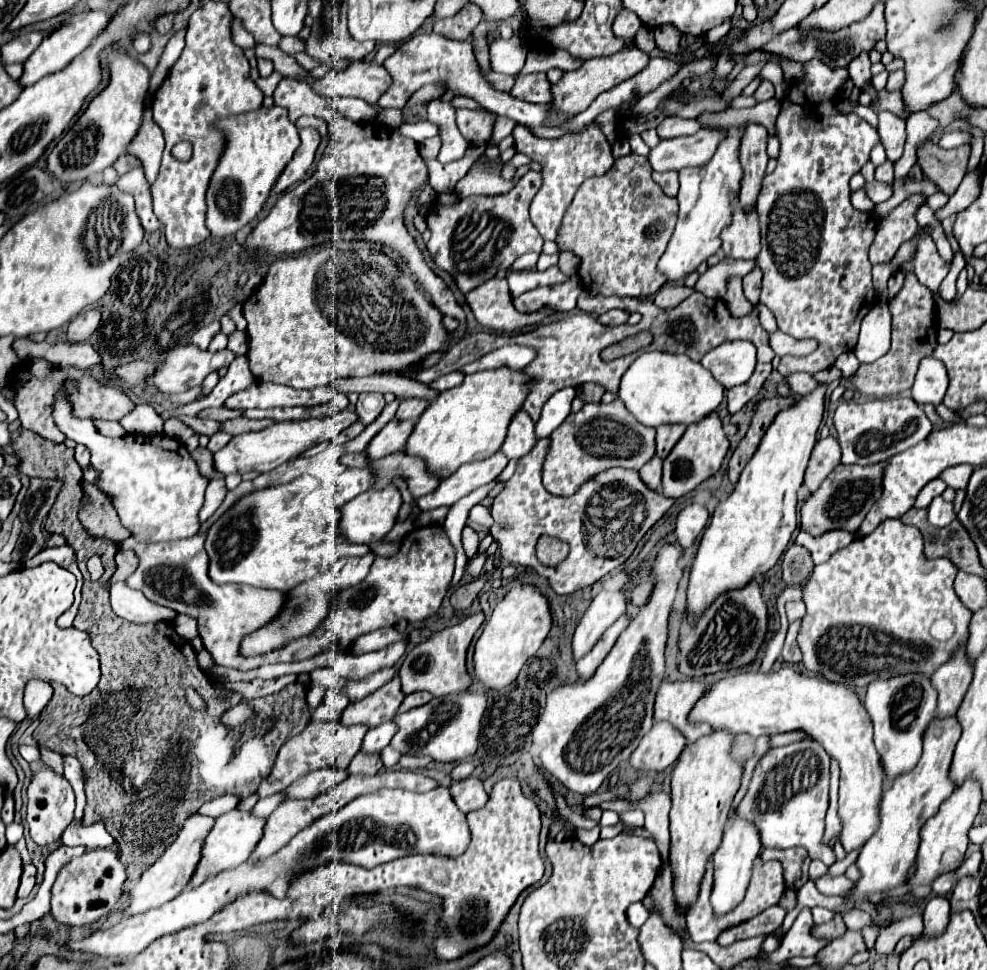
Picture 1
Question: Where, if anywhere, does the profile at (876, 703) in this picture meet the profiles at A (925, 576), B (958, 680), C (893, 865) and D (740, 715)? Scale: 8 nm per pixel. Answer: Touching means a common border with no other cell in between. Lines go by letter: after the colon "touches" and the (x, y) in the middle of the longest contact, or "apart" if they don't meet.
A: touches (896, 675)
B: touches (936, 696)
C: touches (920, 755)
D: touches (872, 740)

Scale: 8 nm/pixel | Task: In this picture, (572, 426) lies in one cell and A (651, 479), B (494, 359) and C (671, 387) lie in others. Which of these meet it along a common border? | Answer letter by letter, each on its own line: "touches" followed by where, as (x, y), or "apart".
A: touches (645, 462)
B: apart
C: touches (633, 415)

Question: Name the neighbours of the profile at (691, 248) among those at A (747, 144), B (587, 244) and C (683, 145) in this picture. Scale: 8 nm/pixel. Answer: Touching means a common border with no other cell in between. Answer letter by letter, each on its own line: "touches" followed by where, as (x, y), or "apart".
A: touches (739, 160)
B: touches (668, 242)
C: touches (711, 156)

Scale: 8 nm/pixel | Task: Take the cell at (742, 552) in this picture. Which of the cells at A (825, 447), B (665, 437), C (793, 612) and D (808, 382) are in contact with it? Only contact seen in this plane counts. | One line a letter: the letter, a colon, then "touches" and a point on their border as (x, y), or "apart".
A: touches (808, 461)
B: apart
C: apart
D: touches (811, 391)

